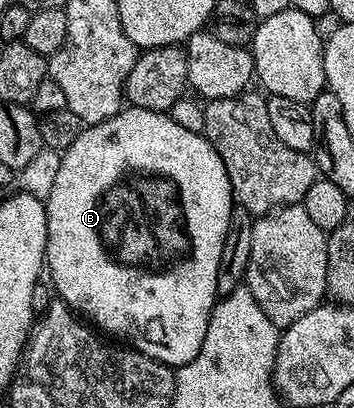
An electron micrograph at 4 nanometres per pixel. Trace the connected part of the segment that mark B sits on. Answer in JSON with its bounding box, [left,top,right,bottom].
[44,106,236,368]

